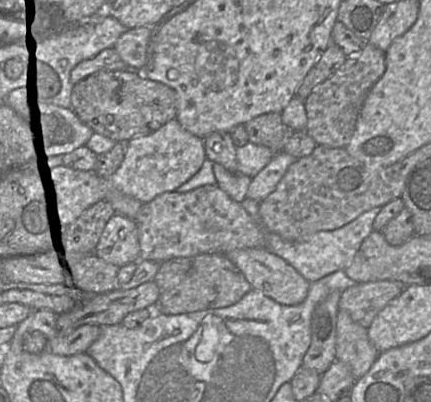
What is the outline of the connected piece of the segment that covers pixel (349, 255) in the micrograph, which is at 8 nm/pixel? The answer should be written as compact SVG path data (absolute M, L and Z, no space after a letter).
M374 207L348 224L334 230L318 231L301 239L290 241L265 230L265 249L283 258L310 283L338 270L345 270L353 261L361 243L373 229L373 222L382 207Z

